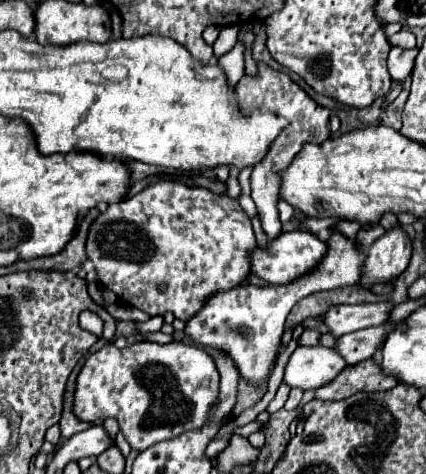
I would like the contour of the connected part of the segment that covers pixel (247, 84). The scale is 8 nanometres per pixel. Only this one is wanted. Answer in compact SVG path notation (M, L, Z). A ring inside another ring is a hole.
M258 63L258 77L244 75L240 79L240 83L236 85L236 91L238 91L238 97L240 97L240 107L246 113L256 109L256 107L262 107L262 109L268 109L276 115L286 117L288 123L290 123L276 137L276 141L270 145L266 157L260 161L260 165L256 165L252 169L252 175L250 175L250 189L252 189L250 197L256 203L258 217L262 221L262 229L266 231L268 239L272 239L272 237L278 237L282 233L282 223L278 219L278 209L276 209L278 191L280 191L280 173L294 161L294 157L302 151L302 147L306 143L320 145L330 137L330 125L328 125L330 109L320 107L318 103L314 103L288 75L284 75L280 71L274 71L264 63Z

